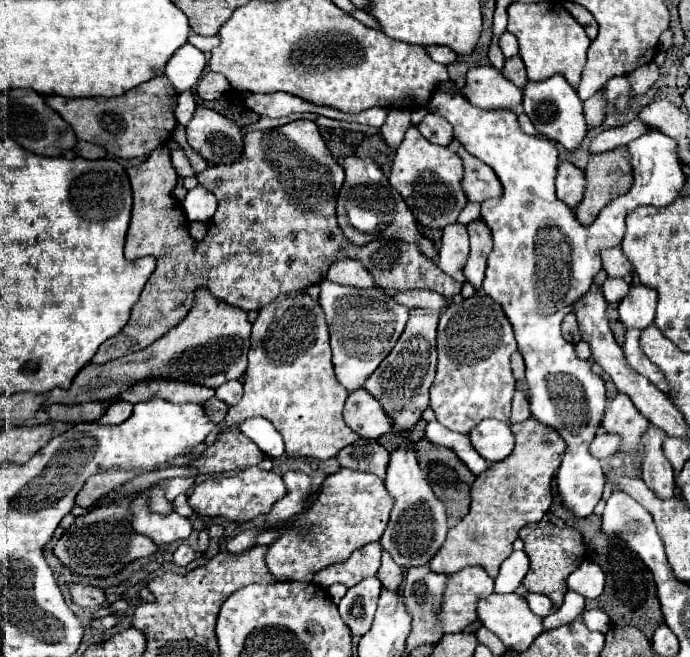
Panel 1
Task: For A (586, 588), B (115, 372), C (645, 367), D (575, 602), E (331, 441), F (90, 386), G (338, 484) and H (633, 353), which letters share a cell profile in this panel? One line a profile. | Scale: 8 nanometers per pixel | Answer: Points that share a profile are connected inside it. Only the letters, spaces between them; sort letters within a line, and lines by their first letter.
A
B F
C H
D
E
G

